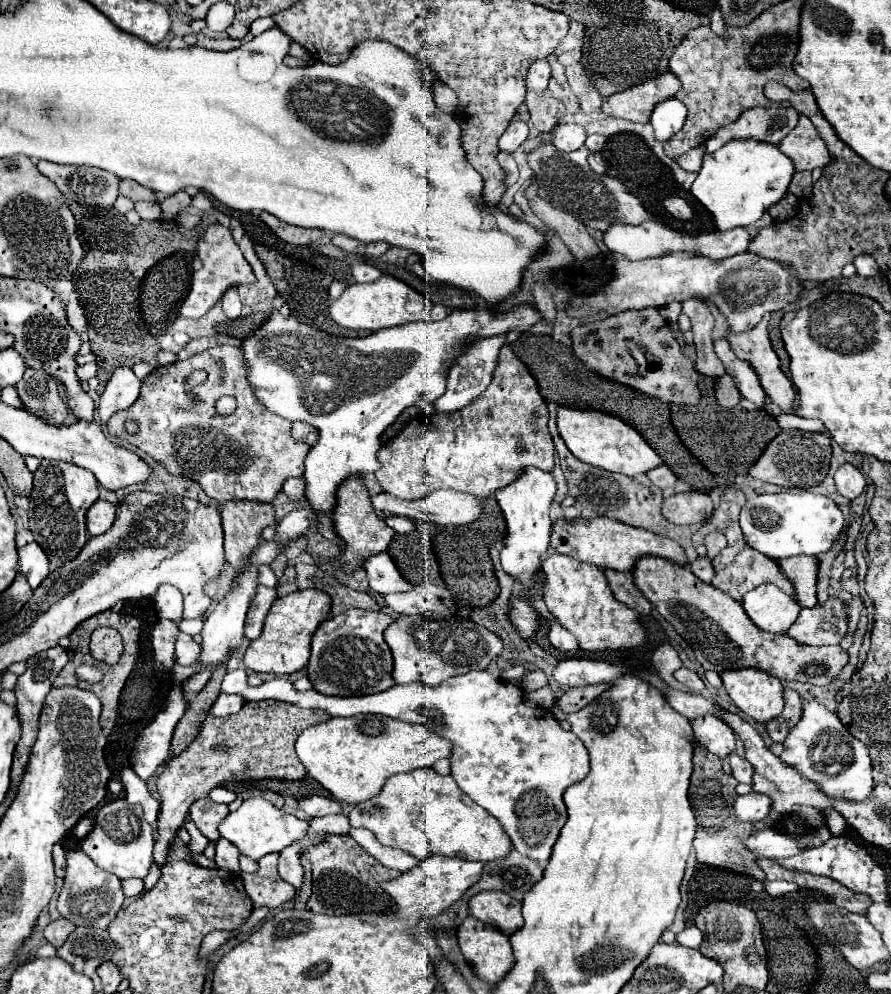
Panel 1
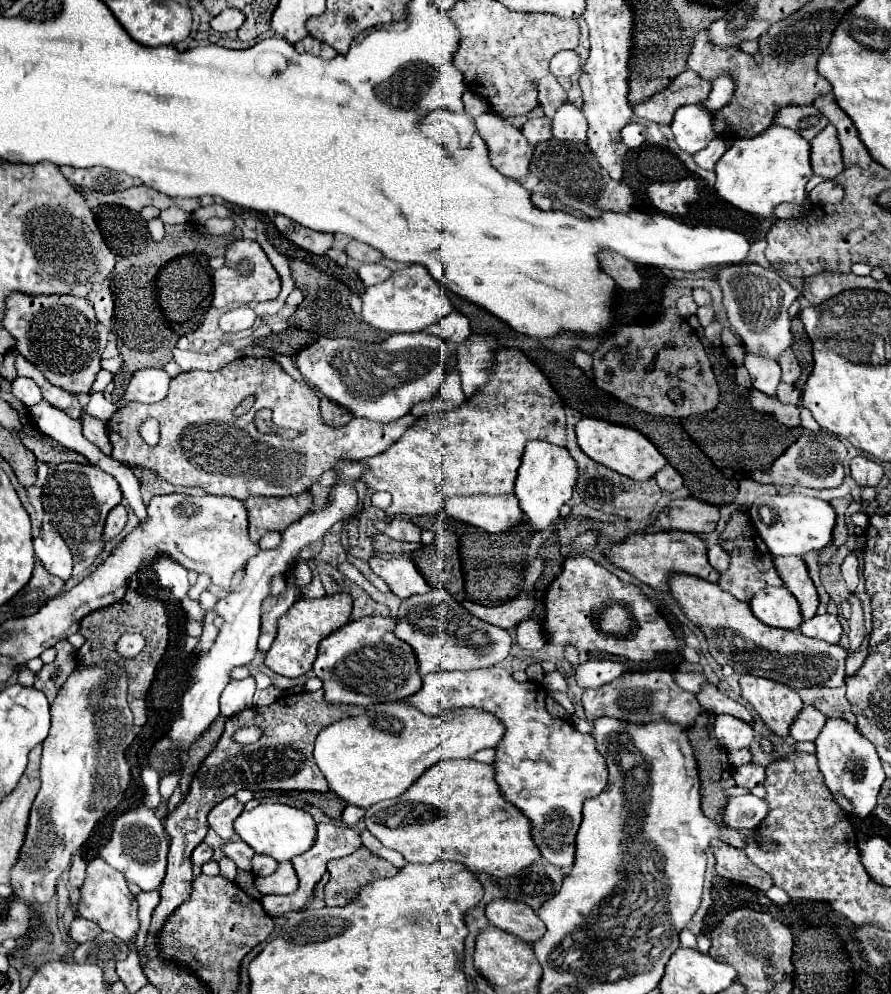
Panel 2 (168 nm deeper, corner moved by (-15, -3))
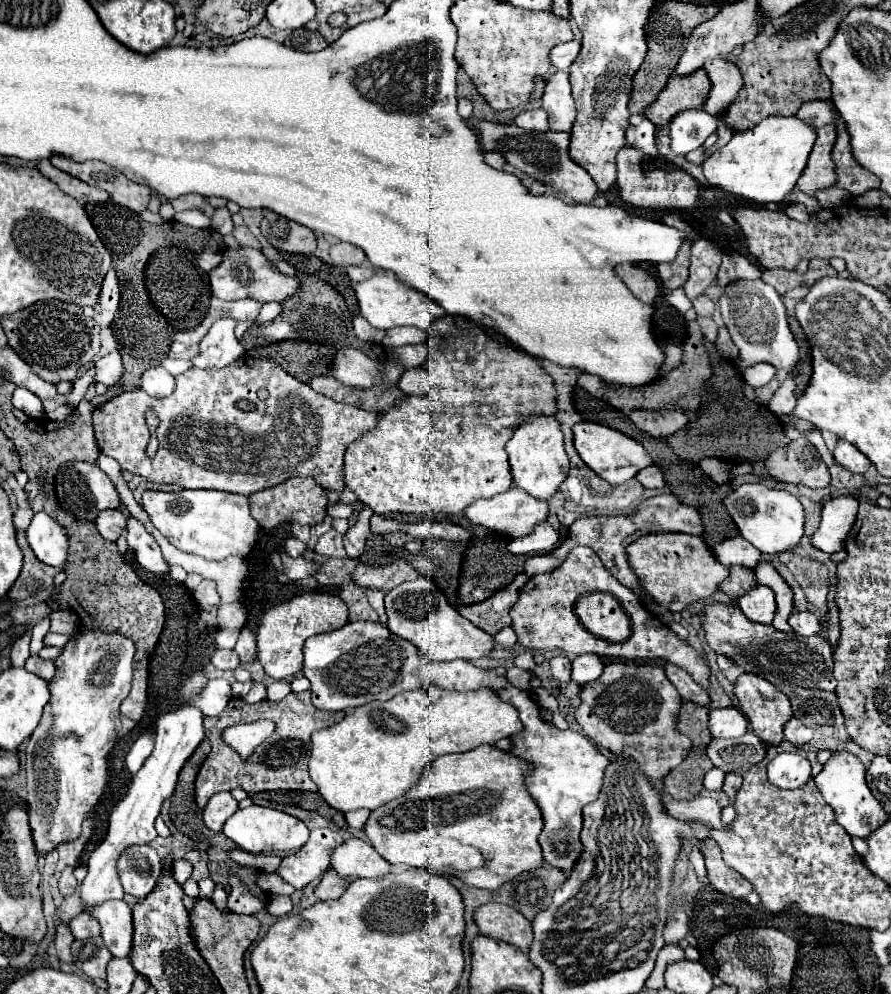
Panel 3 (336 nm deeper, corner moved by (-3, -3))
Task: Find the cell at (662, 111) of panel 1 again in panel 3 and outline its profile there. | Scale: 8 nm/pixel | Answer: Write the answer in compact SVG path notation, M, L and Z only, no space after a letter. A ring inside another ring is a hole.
M688 109L676 115L672 123L668 125L670 129L670 147L678 155L686 155L694 149L698 149L714 131L716 131L716 117L708 115L702 109Z

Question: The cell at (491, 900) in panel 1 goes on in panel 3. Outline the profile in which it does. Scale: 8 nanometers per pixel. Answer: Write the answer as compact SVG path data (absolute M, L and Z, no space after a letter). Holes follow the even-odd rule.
M504 903L480 905L474 913L474 921L482 935L506 941L522 951L528 951L532 943L532 923Z

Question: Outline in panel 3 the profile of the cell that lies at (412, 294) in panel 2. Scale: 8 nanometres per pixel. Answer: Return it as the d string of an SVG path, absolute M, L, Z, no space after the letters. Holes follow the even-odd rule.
M376 271L370 279L360 281L356 285L356 297L360 303L362 317L372 327L384 329L384 331L390 327L396 327L396 325L412 325L412 327L420 327L420 329L428 331L432 321L446 315L438 307L438 303L434 303L426 295L420 295L420 291L412 291L410 287L404 287L402 283L398 283L396 275L392 275L390 271Z

